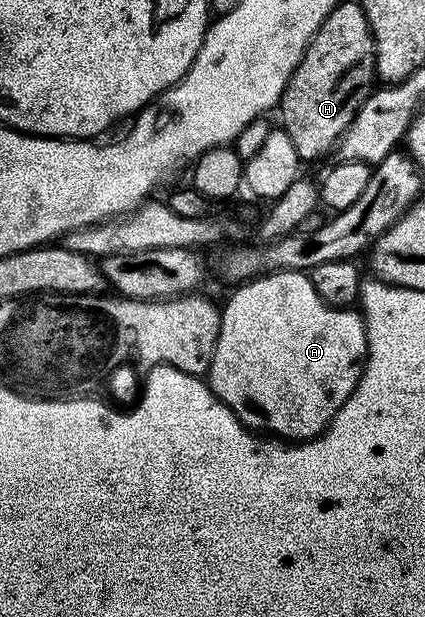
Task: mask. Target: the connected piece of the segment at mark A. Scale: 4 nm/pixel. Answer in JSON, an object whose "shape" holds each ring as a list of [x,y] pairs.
{"shape":[[[279,270],[273,274],[261,274],[235,287],[232,299],[223,303],[220,316],[220,335],[218,344],[214,348],[214,360],[210,364],[206,381],[211,390],[238,416],[238,420],[253,432],[267,432],[280,440],[291,440],[295,443],[307,442],[309,438],[316,438],[334,420],[338,408],[346,404],[350,392],[358,384],[364,371],[364,360],[368,356],[368,331],[364,329],[363,317],[355,309],[328,306],[320,299],[318,292],[314,292],[314,284],[307,273],[299,270]]]}

